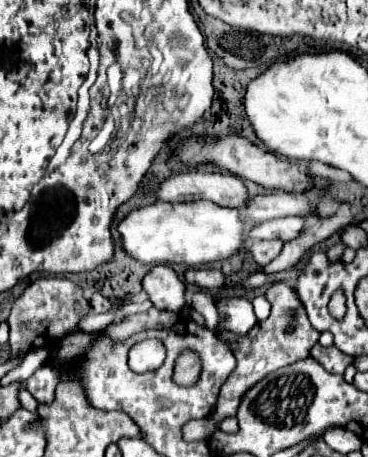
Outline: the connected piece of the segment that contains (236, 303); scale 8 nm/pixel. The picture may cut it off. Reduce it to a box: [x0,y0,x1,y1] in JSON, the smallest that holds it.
[218,297,258,335]

